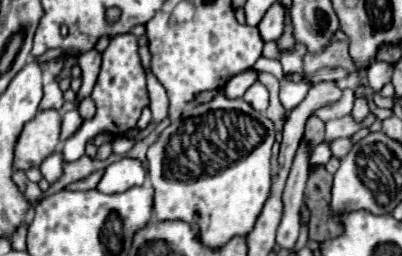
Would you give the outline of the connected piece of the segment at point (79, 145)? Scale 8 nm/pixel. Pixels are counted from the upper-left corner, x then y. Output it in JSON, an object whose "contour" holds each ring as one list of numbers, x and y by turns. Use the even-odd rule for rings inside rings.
{"contour":[[128,32,128,34,114,36,110,40,108,48,102,54,102,68,98,74,98,82,92,90,92,100,96,104,96,116,92,120,86,120,82,124,82,128,64,142,62,152,68,162,78,160,84,154,84,146,86,146,88,138,98,136,102,132,108,132,110,136,118,138,124,132,136,128,142,108,146,108,150,104,148,90,146,90,146,76,144,76,144,68,140,64,140,56,138,56,138,38,134,34]]}

